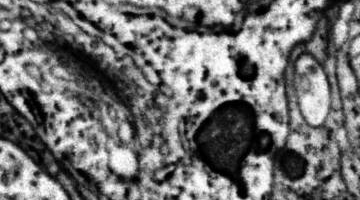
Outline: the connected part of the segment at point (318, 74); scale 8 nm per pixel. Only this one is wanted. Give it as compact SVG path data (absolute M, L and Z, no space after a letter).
M312 56L296 60L294 88L304 120L310 126L322 126L330 110L330 84L322 66Z

